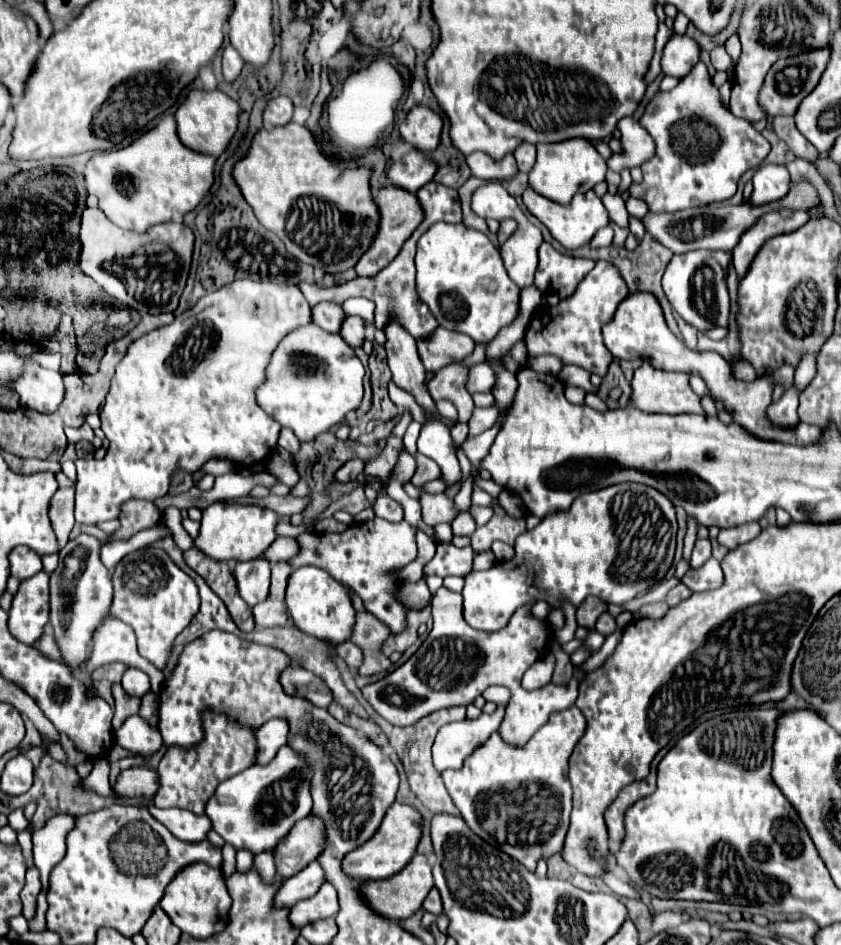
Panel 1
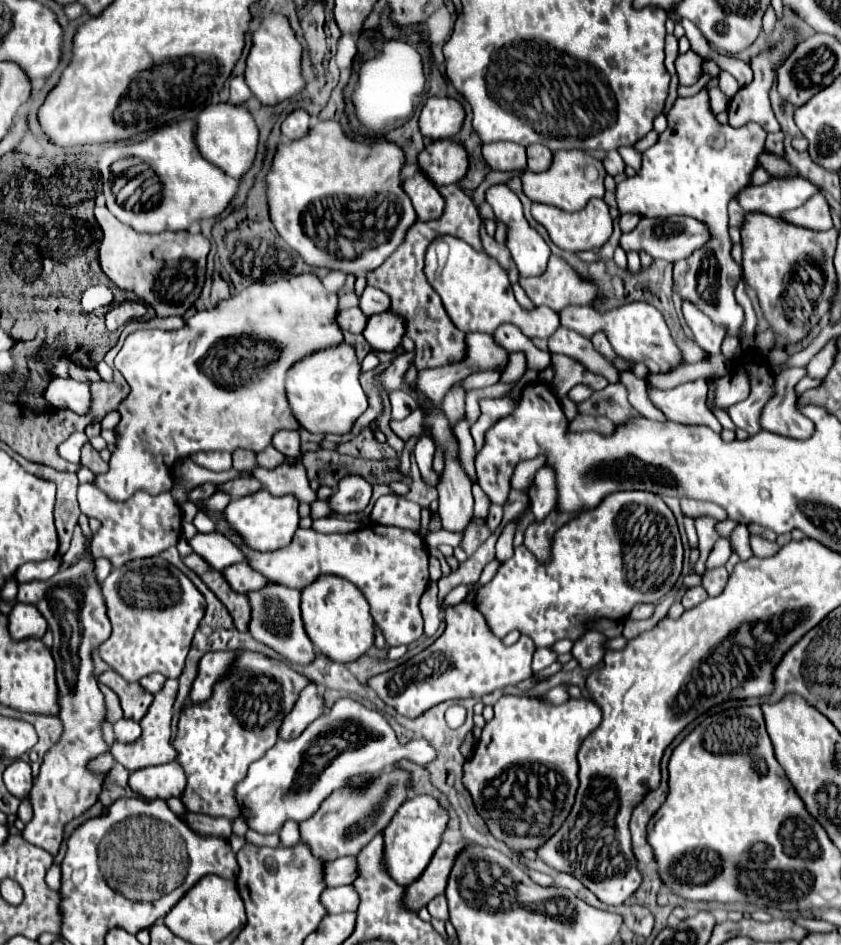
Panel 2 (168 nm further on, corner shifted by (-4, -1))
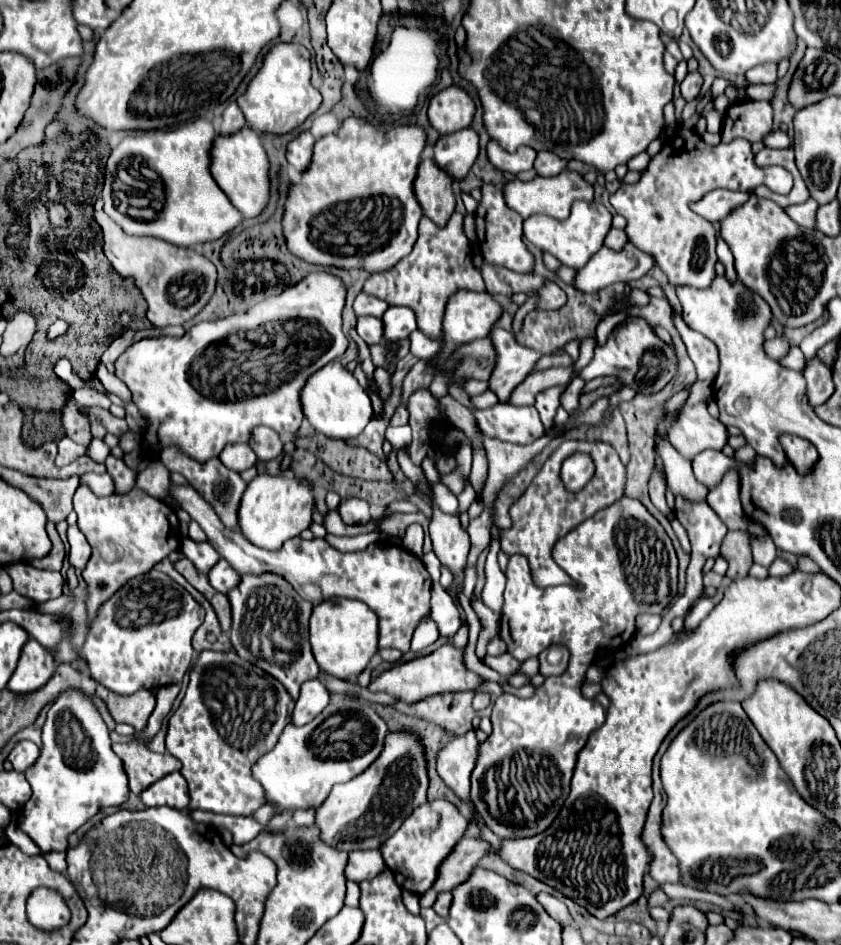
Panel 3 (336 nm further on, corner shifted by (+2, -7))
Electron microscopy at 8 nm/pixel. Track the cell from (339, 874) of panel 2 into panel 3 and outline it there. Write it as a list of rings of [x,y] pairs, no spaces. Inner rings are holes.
[[[354,850],[348,856],[344,876],[346,880],[362,882],[362,880],[370,880],[376,874],[380,874],[382,868],[386,868],[386,864],[382,860],[380,850]]]

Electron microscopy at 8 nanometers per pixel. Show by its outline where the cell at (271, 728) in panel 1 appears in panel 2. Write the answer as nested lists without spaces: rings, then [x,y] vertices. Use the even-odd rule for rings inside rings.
[[[310,682],[298,696],[292,712],[286,716],[282,728],[280,728],[280,738],[296,738],[306,730],[306,726],[318,718],[324,710],[324,698],[322,698],[322,688],[314,682]]]

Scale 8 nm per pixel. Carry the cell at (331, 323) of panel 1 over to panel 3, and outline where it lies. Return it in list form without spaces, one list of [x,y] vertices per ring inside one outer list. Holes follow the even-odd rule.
[[[360,316],[358,322],[356,322],[356,330],[358,330],[360,338],[362,338],[368,346],[382,342],[382,320],[380,320],[380,318]]]

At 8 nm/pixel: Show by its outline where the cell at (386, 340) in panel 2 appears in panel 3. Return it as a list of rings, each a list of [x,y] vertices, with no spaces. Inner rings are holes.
[[[392,306],[386,310],[386,314],[382,316],[384,322],[384,336],[382,342],[394,344],[394,342],[402,342],[410,336],[410,332],[416,330],[416,318],[414,312],[410,308],[404,306]]]

